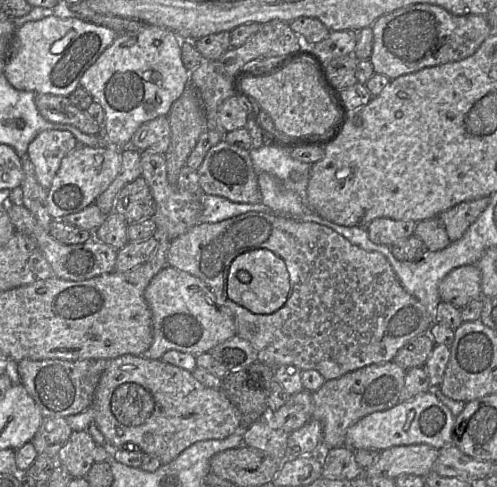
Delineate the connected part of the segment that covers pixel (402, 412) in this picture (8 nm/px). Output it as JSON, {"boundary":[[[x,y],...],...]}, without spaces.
{"boundary":[[[431,389],[414,398],[398,403],[385,411],[371,413],[350,427],[346,434],[346,445],[352,450],[386,450],[394,446],[428,444],[438,450],[452,445],[452,429],[455,416],[439,400]]]}

